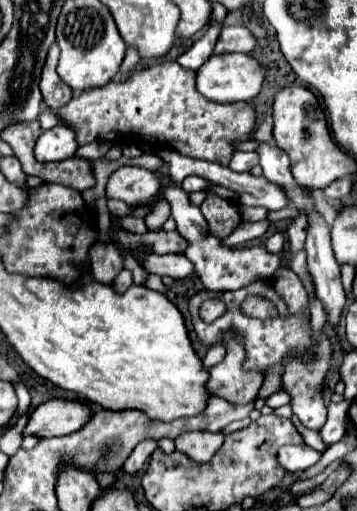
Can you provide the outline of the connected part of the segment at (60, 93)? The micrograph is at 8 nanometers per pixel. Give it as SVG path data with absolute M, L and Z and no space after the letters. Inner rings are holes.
M53 44L49 48L49 54L47 54L47 60L45 60L45 66L43 66L43 74L41 74L43 102L47 106L51 106L53 110L65 106L73 96L73 90L59 78L57 70L55 70L57 62L59 62L59 46Z

